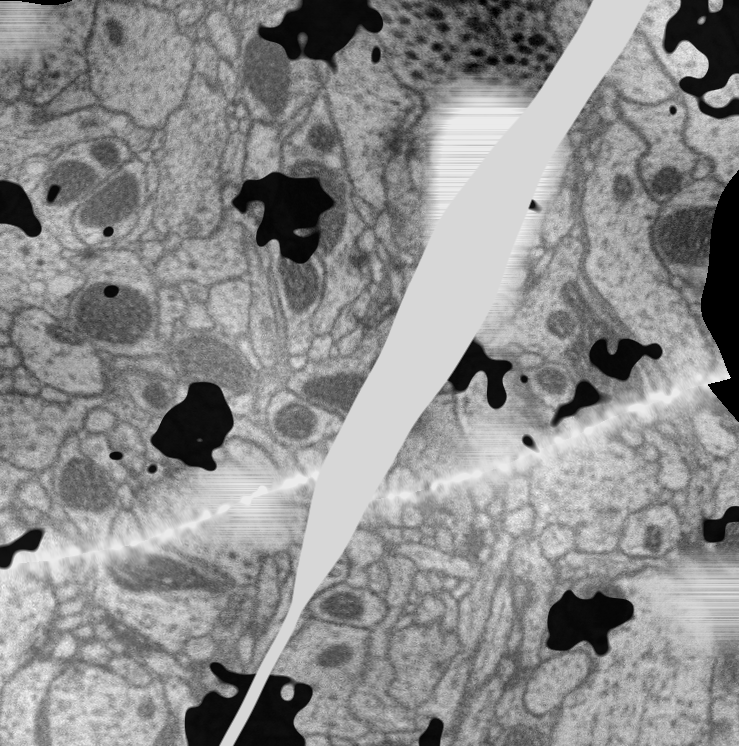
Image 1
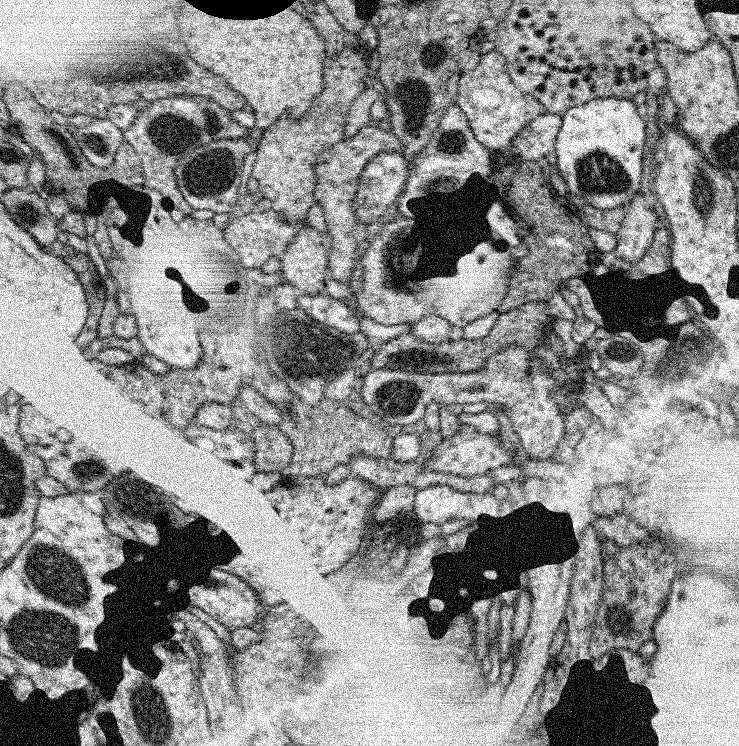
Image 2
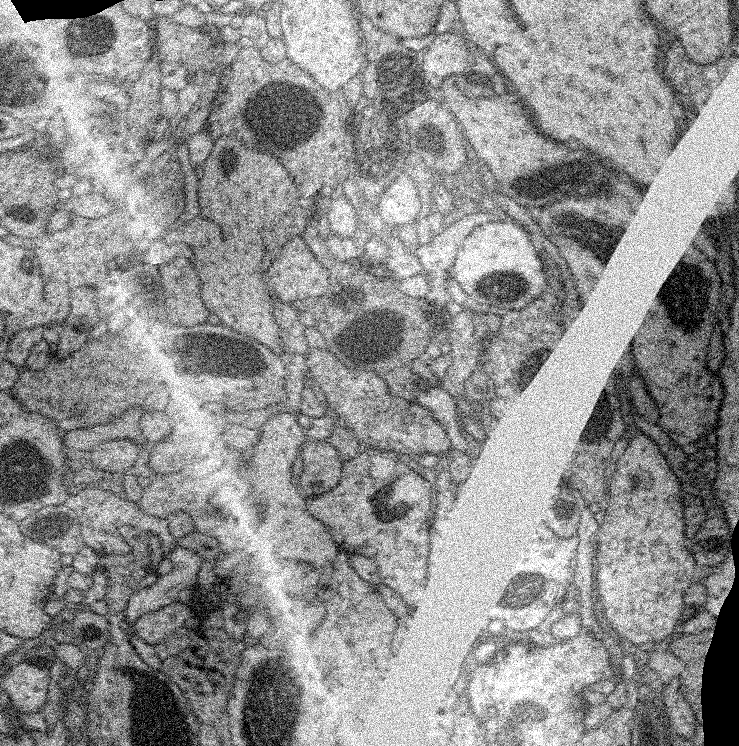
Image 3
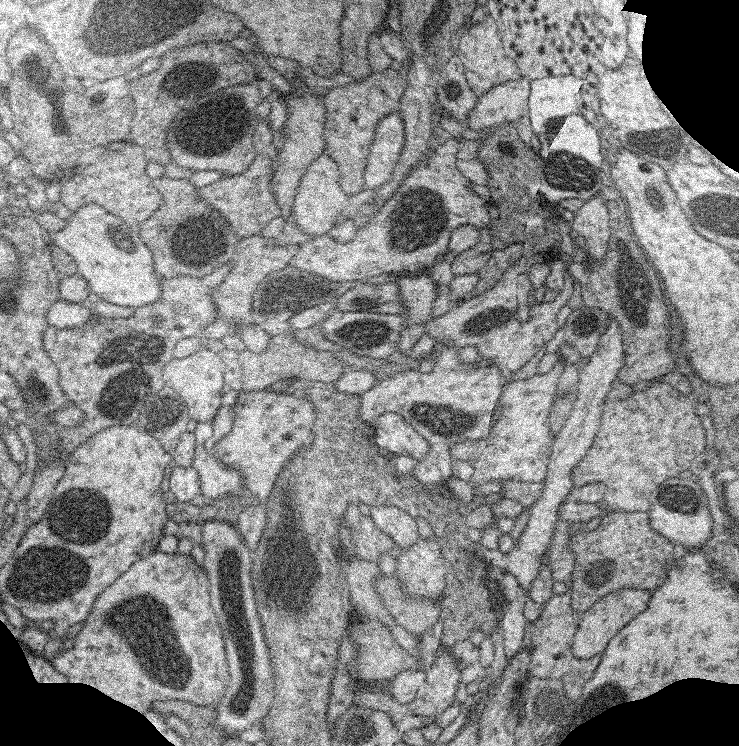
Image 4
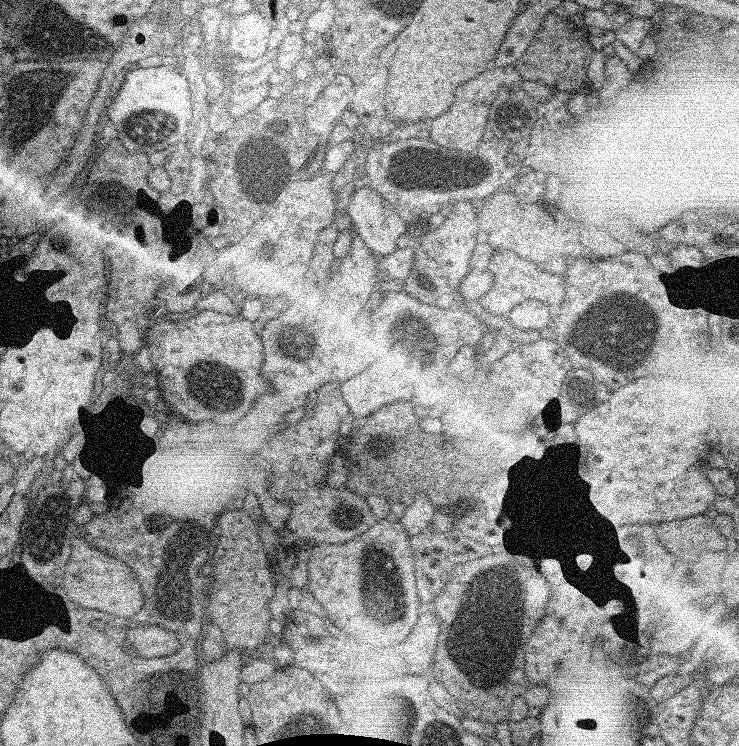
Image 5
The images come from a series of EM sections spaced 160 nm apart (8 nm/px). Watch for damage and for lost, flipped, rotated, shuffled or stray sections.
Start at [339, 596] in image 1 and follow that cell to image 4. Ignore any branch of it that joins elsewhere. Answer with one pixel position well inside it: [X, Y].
[398, 527]

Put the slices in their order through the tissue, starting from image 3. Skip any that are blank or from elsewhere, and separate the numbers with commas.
3, 5, 4, 2, 1

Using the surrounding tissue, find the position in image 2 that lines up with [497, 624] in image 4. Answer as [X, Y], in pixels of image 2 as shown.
[513, 652]

